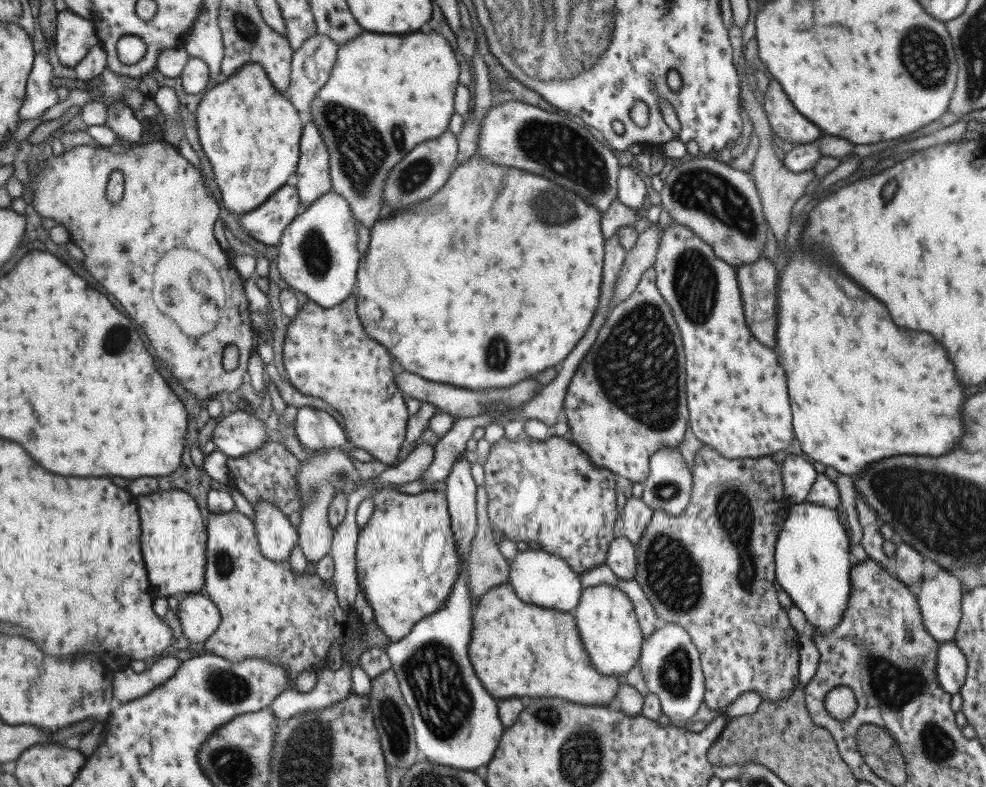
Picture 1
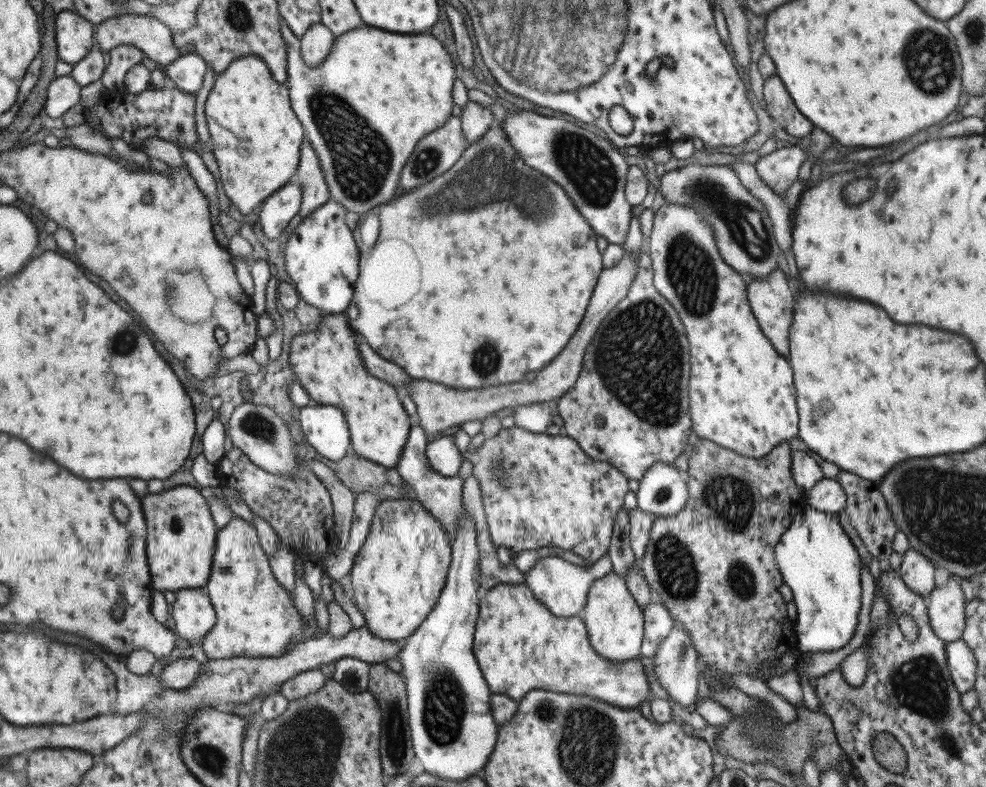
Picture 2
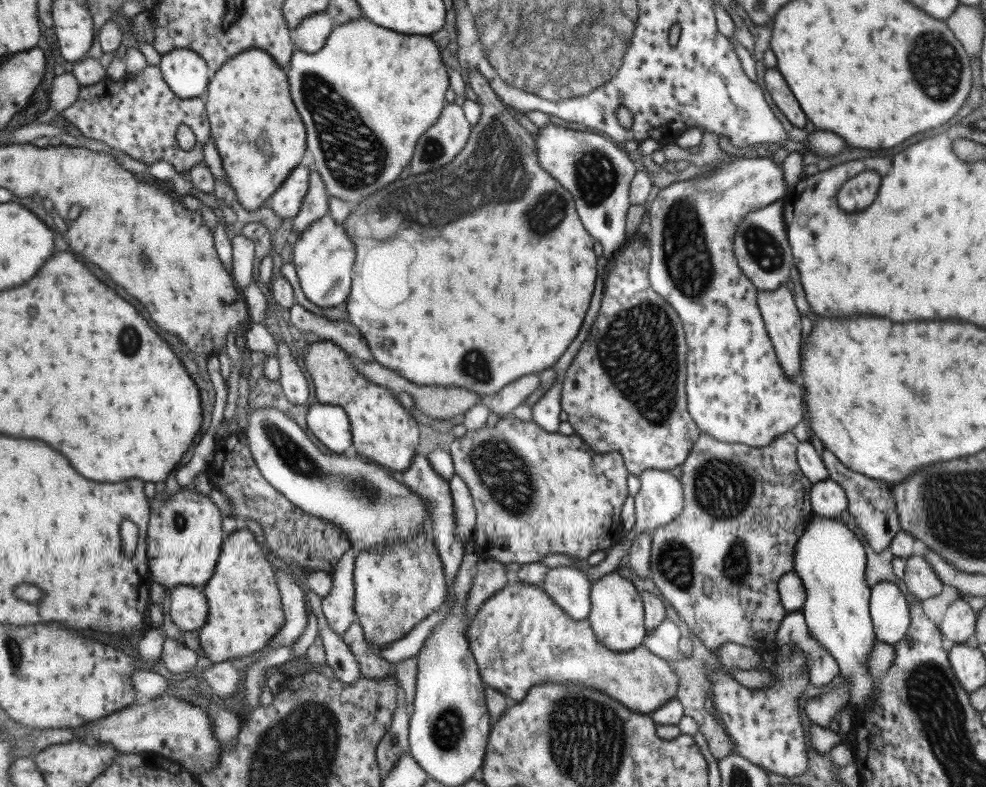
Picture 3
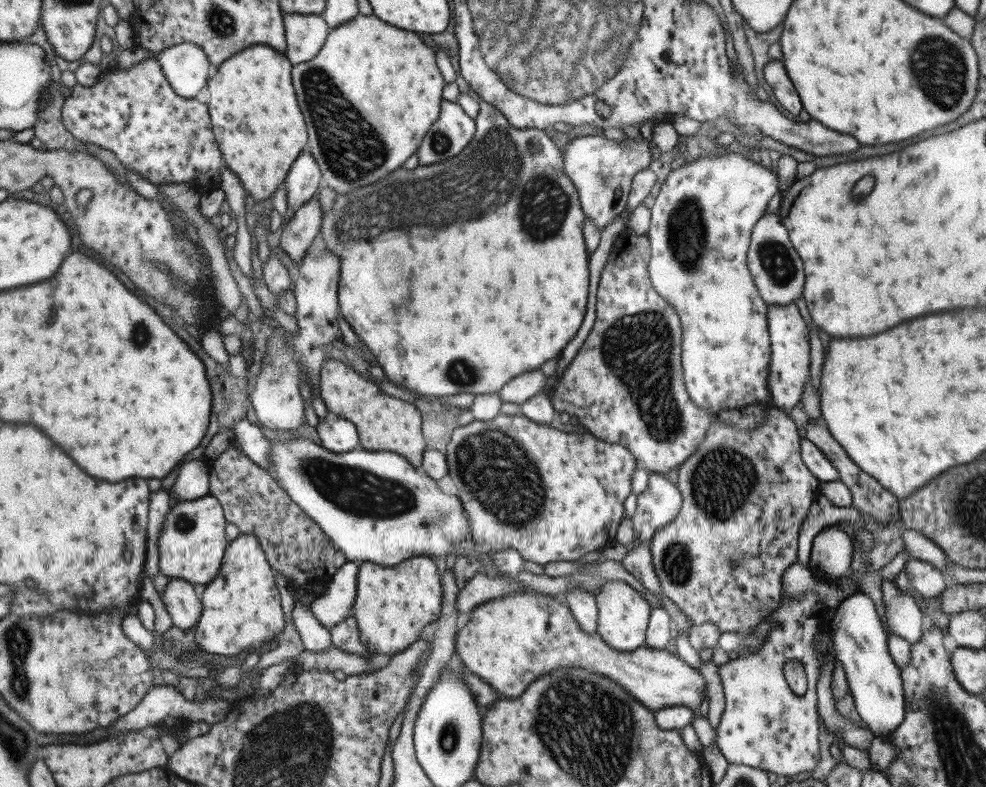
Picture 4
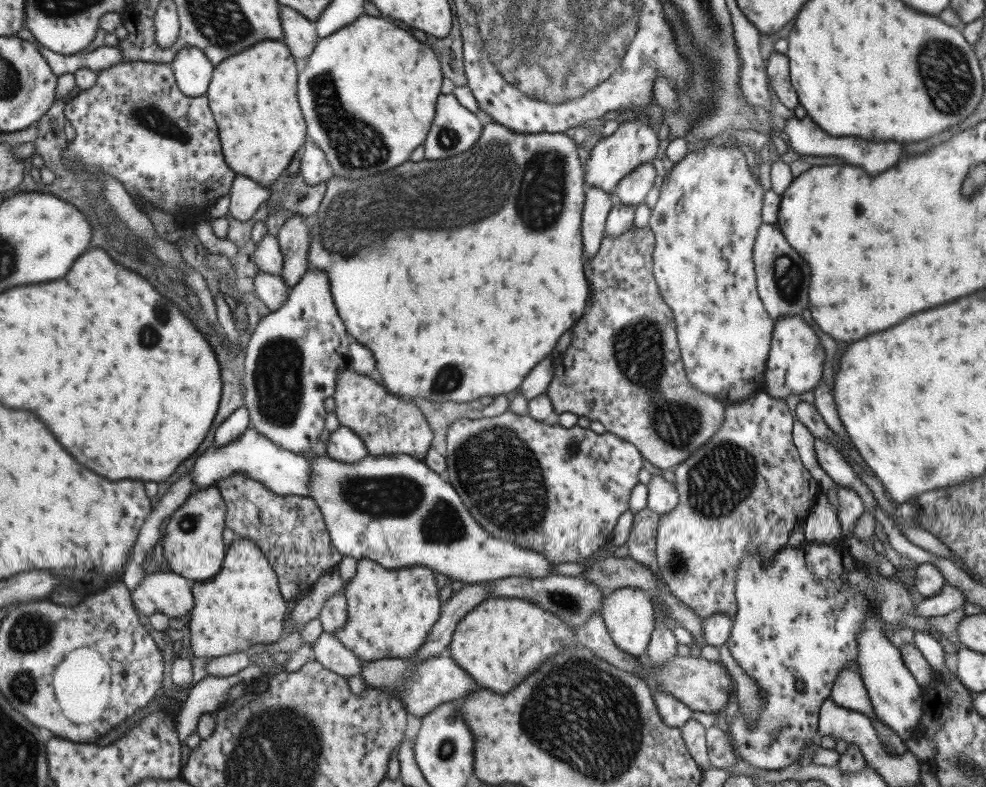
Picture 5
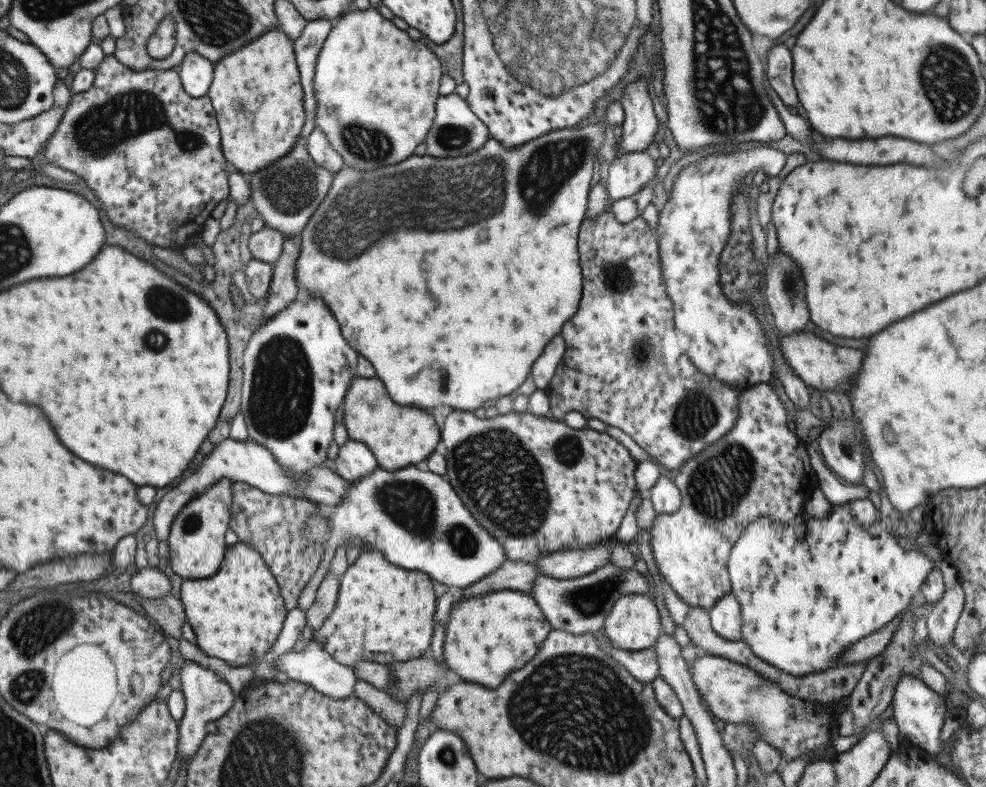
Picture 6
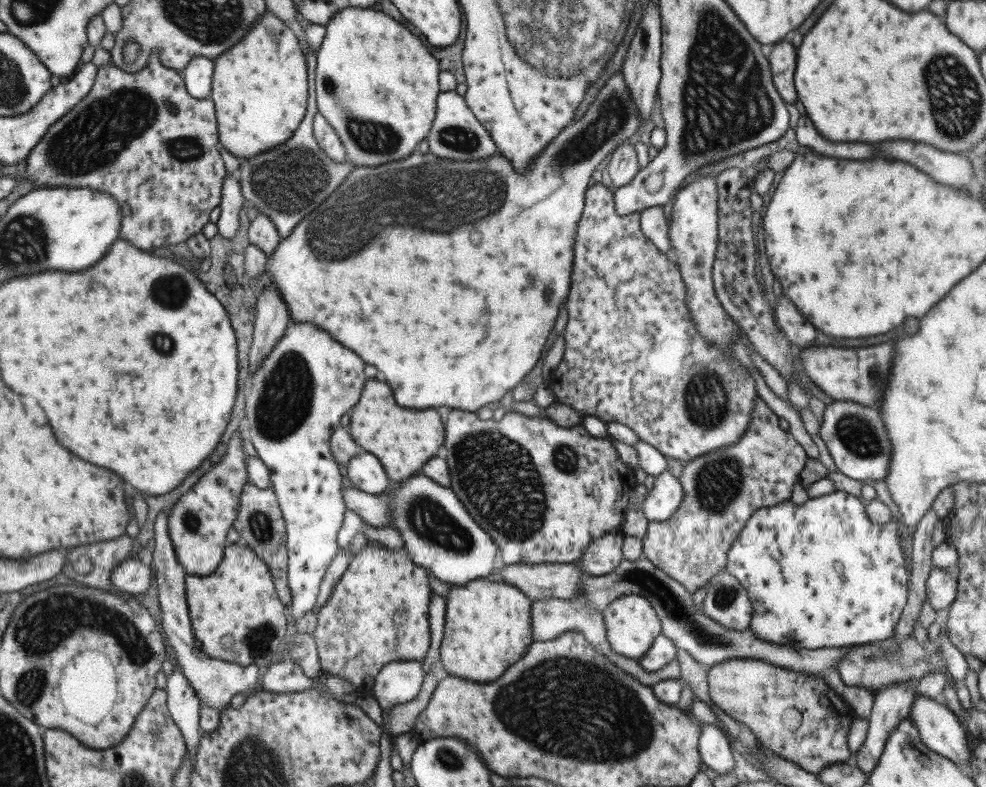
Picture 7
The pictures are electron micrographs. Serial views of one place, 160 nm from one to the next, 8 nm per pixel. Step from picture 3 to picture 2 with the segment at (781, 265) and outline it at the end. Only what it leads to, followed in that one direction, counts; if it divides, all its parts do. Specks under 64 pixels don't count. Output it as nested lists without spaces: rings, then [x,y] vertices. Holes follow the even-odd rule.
[[[689,163],[664,172],[659,182],[657,192],[661,200],[688,206],[709,223],[720,257],[733,270],[760,279],[776,268],[777,254],[781,250],[772,233],[767,209],[741,184],[731,167]]]

